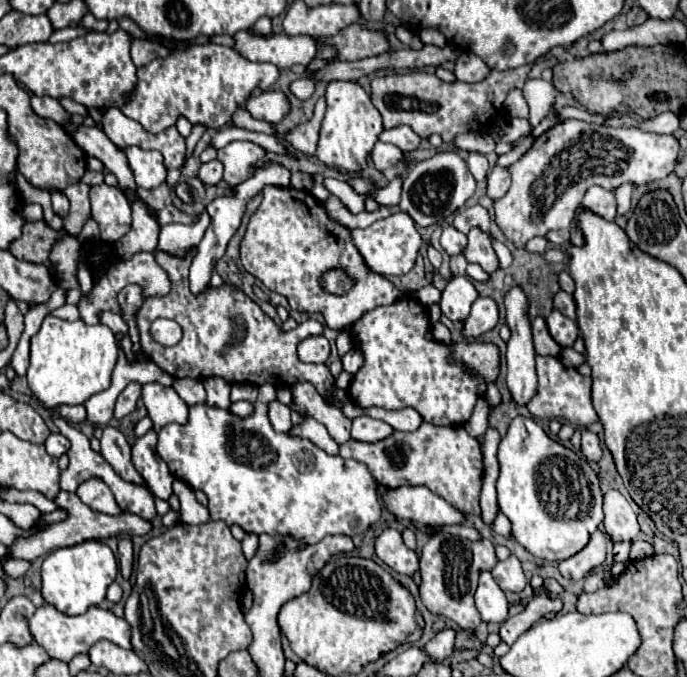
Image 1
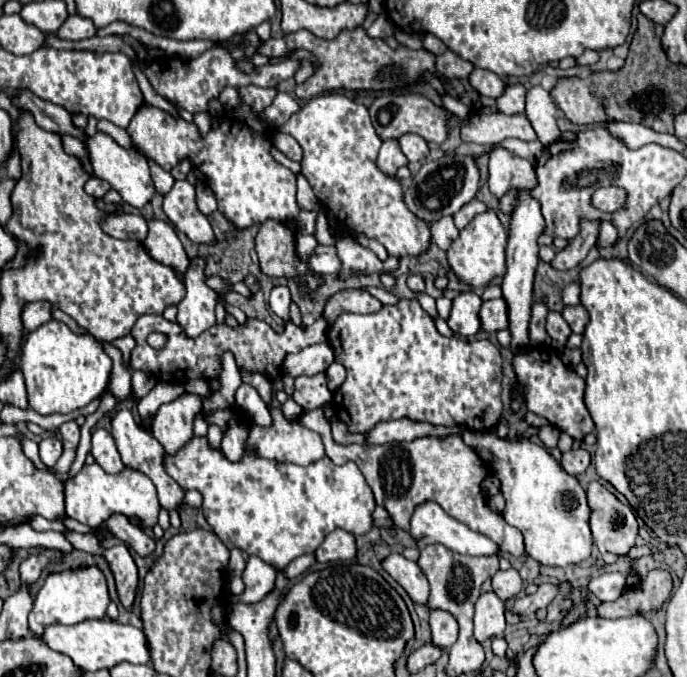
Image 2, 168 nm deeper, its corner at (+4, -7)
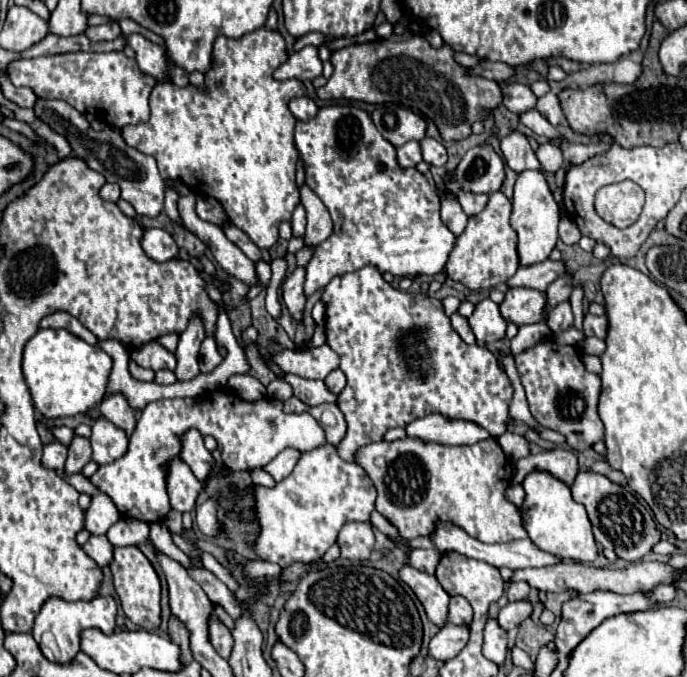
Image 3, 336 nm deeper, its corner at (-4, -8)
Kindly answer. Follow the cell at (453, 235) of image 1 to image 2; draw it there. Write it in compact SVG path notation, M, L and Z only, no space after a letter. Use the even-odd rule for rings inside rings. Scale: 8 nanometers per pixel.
M443 216L441 220L433 222L433 224L431 224L431 232L433 232L433 242L435 242L441 250L447 250L449 244L459 236L459 230L455 228L451 216Z

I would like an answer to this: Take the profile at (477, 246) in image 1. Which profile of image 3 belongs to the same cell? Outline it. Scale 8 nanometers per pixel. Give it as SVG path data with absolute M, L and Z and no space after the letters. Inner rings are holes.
M501 193L489 195L489 205L477 215L471 217L465 231L457 237L455 247L447 261L447 273L451 279L463 283L467 289L491 289L503 285L519 269L517 257L517 233L509 225L511 201Z

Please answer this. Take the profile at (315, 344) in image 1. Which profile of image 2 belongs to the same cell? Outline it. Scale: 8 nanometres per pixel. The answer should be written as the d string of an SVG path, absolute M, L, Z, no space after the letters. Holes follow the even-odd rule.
M327 342L313 344L297 354L289 354L283 360L283 374L289 378L297 376L315 376L319 372L325 372L329 364L333 364L333 350Z

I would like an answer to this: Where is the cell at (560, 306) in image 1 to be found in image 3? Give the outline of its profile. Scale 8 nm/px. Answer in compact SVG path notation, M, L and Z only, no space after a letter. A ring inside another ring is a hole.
M585 313L583 331L585 331L585 337L599 337L599 339L605 339L605 335L607 335L607 317L605 317L605 315L591 315L591 313Z

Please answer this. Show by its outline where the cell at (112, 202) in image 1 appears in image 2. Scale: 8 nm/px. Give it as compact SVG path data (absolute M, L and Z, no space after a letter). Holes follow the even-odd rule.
M111 214L105 222L103 222L103 230L119 240L137 240L143 242L147 238L147 220L137 216L137 214L121 214L115 216Z

